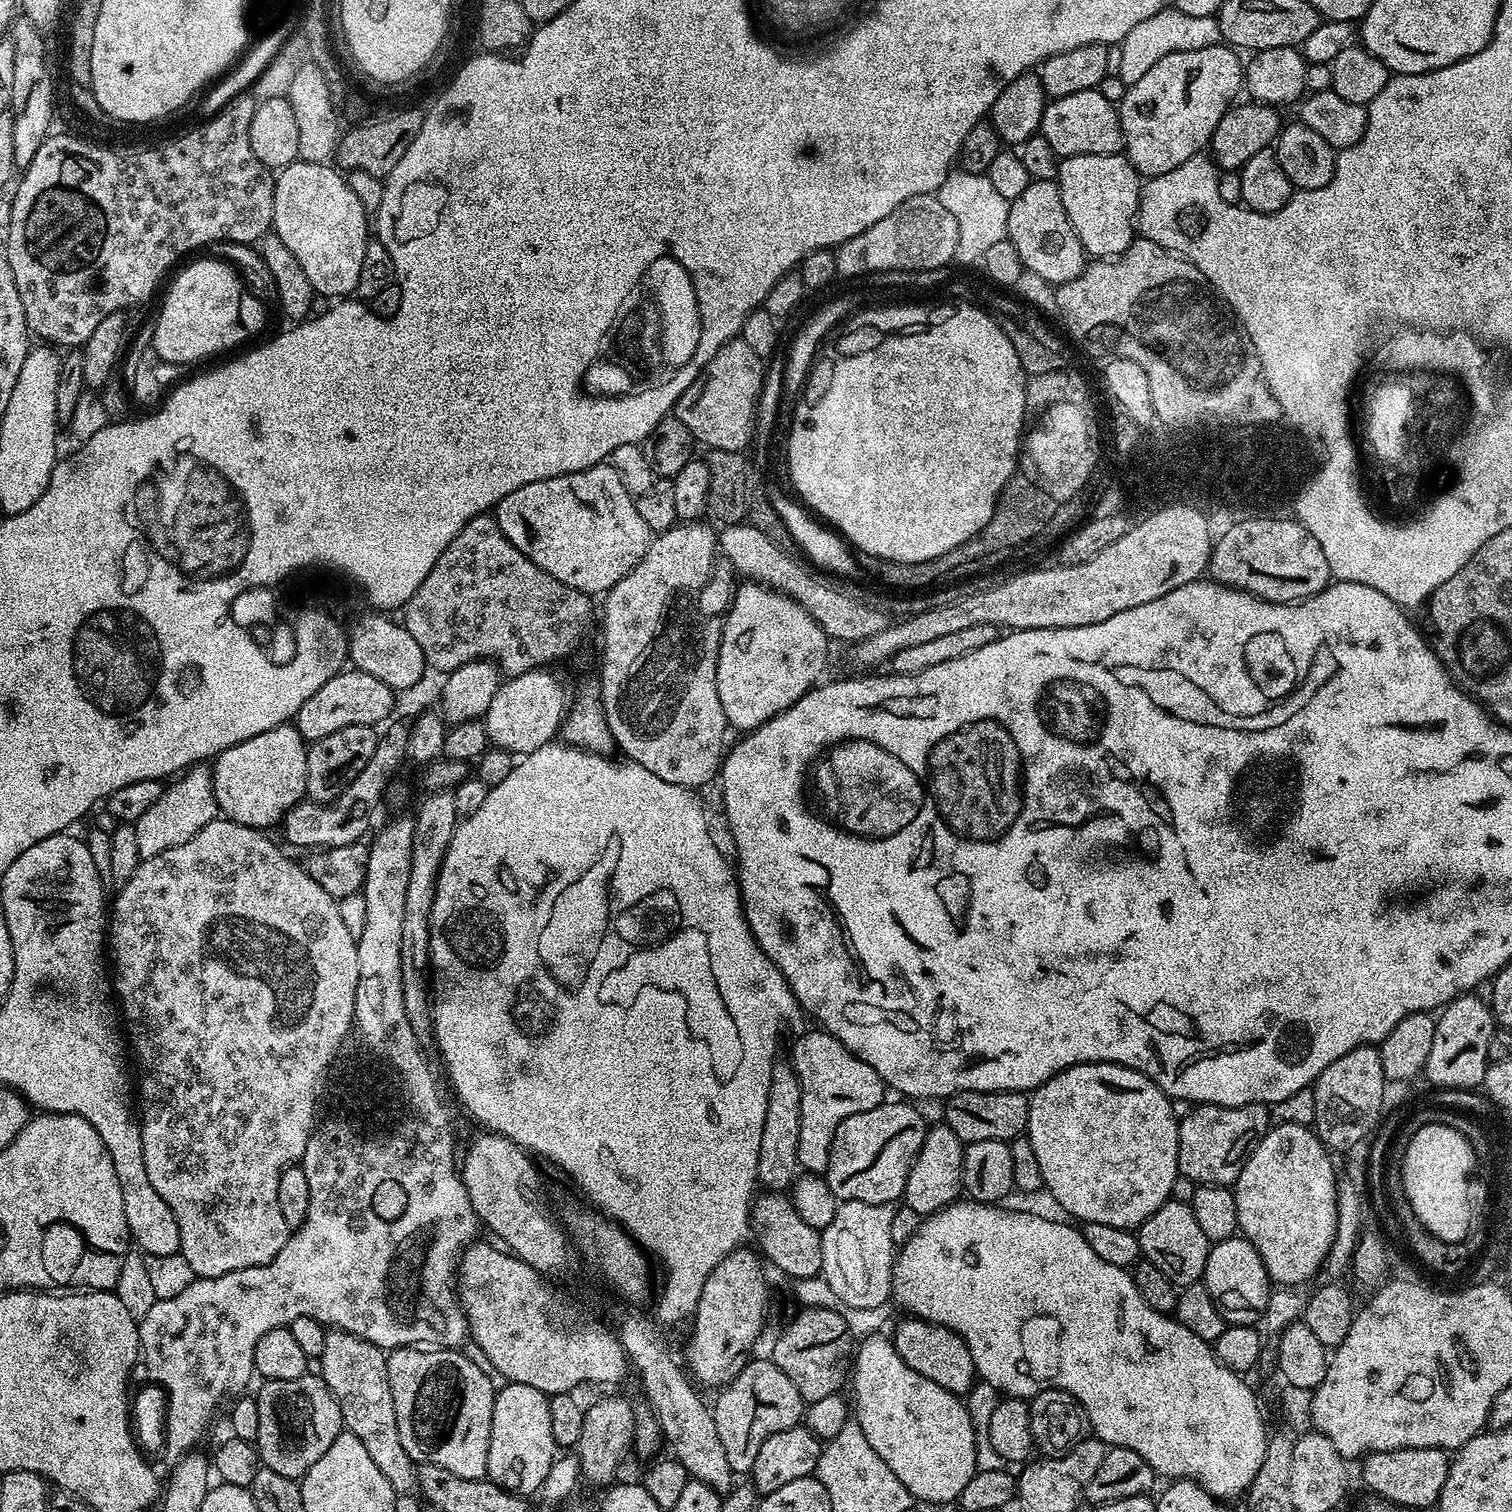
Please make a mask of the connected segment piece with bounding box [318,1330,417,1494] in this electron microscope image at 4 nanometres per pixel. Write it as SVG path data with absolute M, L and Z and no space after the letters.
M332 1330L328 1332L328 1341L318 1358L318 1364L320 1364L319 1375L340 1404L340 1413L344 1419L345 1429L352 1432L354 1438L358 1438L358 1442L362 1442L362 1446L366 1446L370 1458L374 1461L374 1466L378 1466L378 1470L382 1470L386 1482L390 1482L390 1486L397 1494L413 1491L416 1488L417 1465L410 1458L410 1454L406 1454L406 1450L402 1450L402 1442L398 1438L398 1418L394 1414L394 1394L390 1394L388 1358L385 1349L374 1346L349 1332Z

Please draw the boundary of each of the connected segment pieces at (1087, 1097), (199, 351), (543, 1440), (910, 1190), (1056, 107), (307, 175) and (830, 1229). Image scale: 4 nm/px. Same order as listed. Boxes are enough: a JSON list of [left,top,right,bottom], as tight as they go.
[[1026,1064,1180,1230],[150,260,264,366],[487,1382,558,1498],[902,1123,965,1218],[1039,88,1124,158],[271,159,370,298],[820,1200,894,1308]]

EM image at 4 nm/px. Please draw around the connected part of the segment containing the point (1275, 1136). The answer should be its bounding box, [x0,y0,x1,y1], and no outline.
[1234,1124,1337,1286]

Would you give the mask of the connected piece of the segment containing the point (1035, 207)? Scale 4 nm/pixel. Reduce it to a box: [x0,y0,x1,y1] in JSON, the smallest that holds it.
[1008,180,1086,284]

